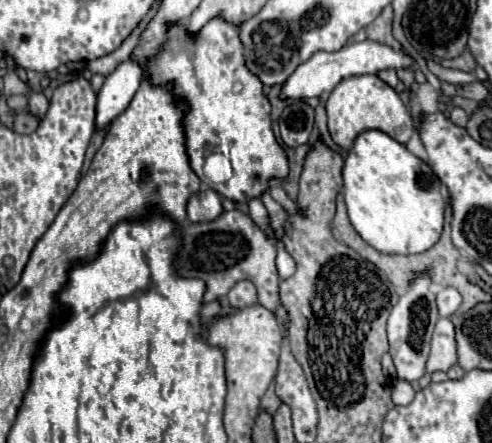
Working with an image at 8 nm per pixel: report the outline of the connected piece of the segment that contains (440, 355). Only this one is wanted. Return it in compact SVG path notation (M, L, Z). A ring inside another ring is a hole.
M439 318L435 324L431 354L427 360L427 370L443 370L447 372L457 362L457 346L455 346L455 328L449 318Z

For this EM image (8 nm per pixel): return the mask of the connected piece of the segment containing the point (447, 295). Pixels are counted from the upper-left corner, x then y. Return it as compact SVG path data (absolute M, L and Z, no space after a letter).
M443 288L437 294L437 308L441 316L451 316L461 306L461 294L455 288Z

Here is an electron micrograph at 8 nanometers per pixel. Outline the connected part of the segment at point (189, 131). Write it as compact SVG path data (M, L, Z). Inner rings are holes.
M223 16L211 18L197 34L191 34L183 22L173 22L167 26L165 32L165 42L159 46L157 54L151 56L143 64L143 78L151 86L171 86L171 94L175 96L177 102L185 102L189 108L183 116L183 130L185 130L185 148L189 156L189 164L193 172L205 182L209 188L219 192L221 196L243 204L249 202L251 198L261 198L265 192L269 192L269 180L285 180L289 176L289 160L285 150L279 146L275 140L275 132L271 126L271 104L267 96L263 94L263 84L259 76L255 76L247 66L245 66L245 54L243 54L243 44L239 38L239 26L227 22ZM213 152L219 152L231 160L233 166L233 176L231 180L223 184L213 184L205 178L203 174L203 164L205 158Z

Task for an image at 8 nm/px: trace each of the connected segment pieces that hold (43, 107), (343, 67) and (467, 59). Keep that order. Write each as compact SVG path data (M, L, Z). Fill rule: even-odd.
M29 94L29 98L27 98L27 114L37 116L41 120L45 116L47 108L49 108L49 102L47 102L47 98L43 94Z
M373 40L353 42L353 44L345 44L337 52L317 52L317 54L313 54L313 58L309 58L301 66L297 66L297 70L287 78L287 82L281 90L281 98L295 98L295 100L321 98L321 96L329 94L347 76L377 74L377 72L387 70L387 68L393 68L393 70L409 68L409 70L413 70L415 66L417 66L415 58L411 58L403 50L393 50L393 48L389 48L381 42L373 42Z
M465 50L459 58L453 58L453 60L443 60L441 62L443 66L449 66L449 68L459 68L459 70L465 70L465 72L475 72L475 58L471 56L469 50Z

